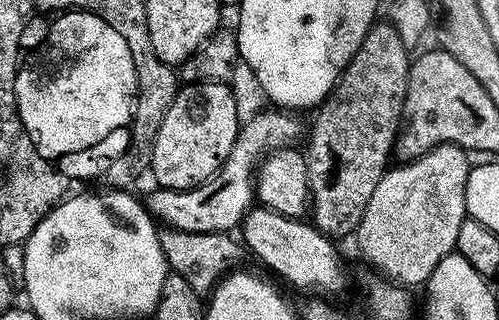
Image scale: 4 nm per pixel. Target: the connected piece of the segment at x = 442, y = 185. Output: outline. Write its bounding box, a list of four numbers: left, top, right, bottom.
[355,142,472,287]

